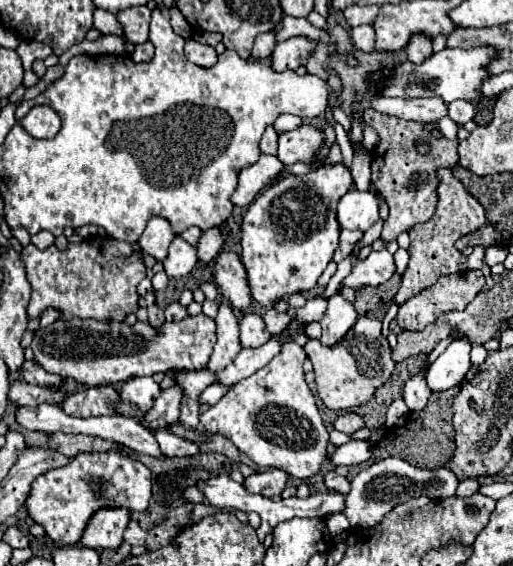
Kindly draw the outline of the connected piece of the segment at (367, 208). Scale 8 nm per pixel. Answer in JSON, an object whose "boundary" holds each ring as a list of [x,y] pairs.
{"boundary":[[[352,188],[338,202],[336,220],[340,228],[366,232],[378,218],[378,200],[370,192],[360,192]]]}

